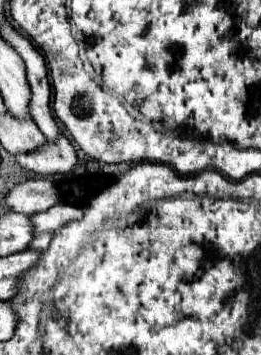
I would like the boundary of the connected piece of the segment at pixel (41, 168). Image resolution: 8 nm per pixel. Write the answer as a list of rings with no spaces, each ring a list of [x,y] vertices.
[[[60,133],[54,141],[46,141],[40,149],[28,151],[28,153],[18,153],[16,161],[24,167],[30,169],[38,175],[48,175],[48,173],[68,173],[76,165],[76,151],[72,143]]]

